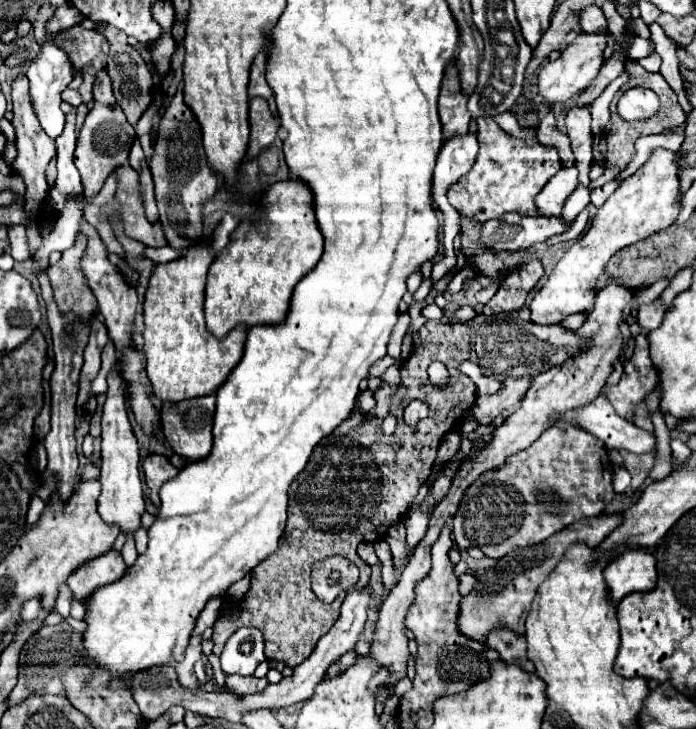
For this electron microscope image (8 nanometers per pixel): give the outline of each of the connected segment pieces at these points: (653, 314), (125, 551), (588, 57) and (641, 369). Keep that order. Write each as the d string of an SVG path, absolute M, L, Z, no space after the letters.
M654 299L652 303L648 305L642 305L638 309L638 325L644 329L644 331L650 331L650 327L658 327L664 319L664 303L662 299Z
M128 535L128 539L126 539L126 543L124 543L124 547L122 547L120 555L122 555L122 559L124 559L124 563L126 563L128 567L132 567L132 565L134 565L134 561L136 561L138 553L136 553L136 547L134 547L134 537L132 537L132 535Z
M580 33L564 51L562 57L556 61L548 61L540 73L538 73L538 91L544 97L544 101L548 101L550 105L562 101L566 103L574 93L582 93L584 87L588 87L594 77L598 75L600 67L602 67L602 51L606 47L606 39L602 35L588 35L588 33Z
M646 333L636 335L636 347L632 357L624 365L624 375L616 387L606 387L608 399L612 399L616 411L628 419L632 419L632 407L652 393L656 385L656 367L652 367L648 355L648 339Z

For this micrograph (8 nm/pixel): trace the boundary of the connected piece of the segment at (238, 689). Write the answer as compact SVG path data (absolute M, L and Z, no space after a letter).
M226 675L226 685L234 693L258 693L268 685L266 677L240 677L240 675Z

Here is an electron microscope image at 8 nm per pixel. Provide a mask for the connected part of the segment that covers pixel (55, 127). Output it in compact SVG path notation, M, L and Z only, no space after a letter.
M52 41L46 43L44 47L40 47L38 57L32 59L26 71L26 77L30 81L30 103L40 121L40 127L48 137L56 139L62 133L64 121L66 121L66 115L60 109L60 103L62 103L60 95L66 89L66 85L72 81L72 63L68 59L68 53L58 43L52 43Z

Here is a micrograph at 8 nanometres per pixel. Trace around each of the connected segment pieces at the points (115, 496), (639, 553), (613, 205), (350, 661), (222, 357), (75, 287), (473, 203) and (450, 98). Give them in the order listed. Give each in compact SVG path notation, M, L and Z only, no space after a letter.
M112 371L108 377L108 399L104 403L104 415L102 415L102 463L98 477L98 483L102 485L102 493L98 497L98 513L108 525L118 525L120 531L126 535L138 531L140 519L146 511L140 473L138 473L138 459L140 459L140 449L126 413L126 387L120 373Z
M630 549L620 559L610 561L604 569L604 581L608 585L608 597L616 605L624 595L636 589L656 587L656 559L642 549Z
M656 149L650 159L628 179L622 181L622 185L608 197L608 201L596 211L588 233L576 241L566 253L564 257L558 261L558 265L554 267L552 275L546 279L544 287L540 291L534 293L534 299L530 303L530 321L536 325L552 325L552 323L560 323L564 317L568 317L570 313L584 313L590 311L594 307L596 301L596 281L600 277L600 273L604 271L606 263L610 261L610 257L614 253L618 253L620 249L636 243L638 239L642 239L642 235L652 235L652 231L660 231L670 227L676 217L678 217L678 209L680 203L676 199L678 191L680 191L680 179L678 179L678 171L680 171L680 159L676 153L666 151L666 149Z
M348 651L344 653L336 663L332 663L332 667L328 667L328 675L338 675L340 671L346 671L350 665L354 665L358 659L356 651Z
M192 247L186 255L170 263L158 263L152 271L146 297L144 297L144 355L146 355L146 375L152 383L154 395L164 403L178 403L182 399L204 397L220 389L220 385L228 379L232 369L240 363L246 331L244 327L236 327L228 339L212 339L204 325L204 287L206 287L206 273L210 263L214 261L214 253L210 247Z
M82 231L76 233L76 241L70 249L62 253L62 259L56 265L48 267L48 277L54 287L54 299L64 313L88 315L88 311L96 309L96 297L92 291L86 291L86 277L80 269L80 259L86 249L86 235Z
M490 117L476 119L478 123L478 143L480 153L476 157L476 163L460 183L452 185L448 191L450 205L468 215L476 217L478 221L498 219L504 213L518 213L518 215L538 215L536 207L536 195L542 191L542 187L548 183L552 175L556 175L562 165L560 157L552 147L544 147L536 143L536 139L516 139L508 133L504 133L498 123Z
M452 63L446 69L438 101L440 121L444 125L444 139L448 139L448 135L464 135L468 131L468 123L472 117L468 115L466 103L468 95L460 95L460 91L456 91L456 67Z

